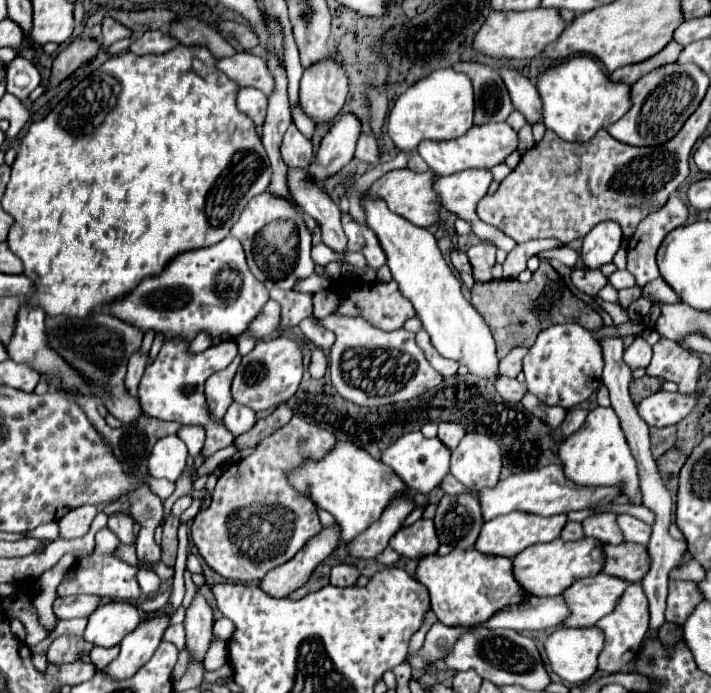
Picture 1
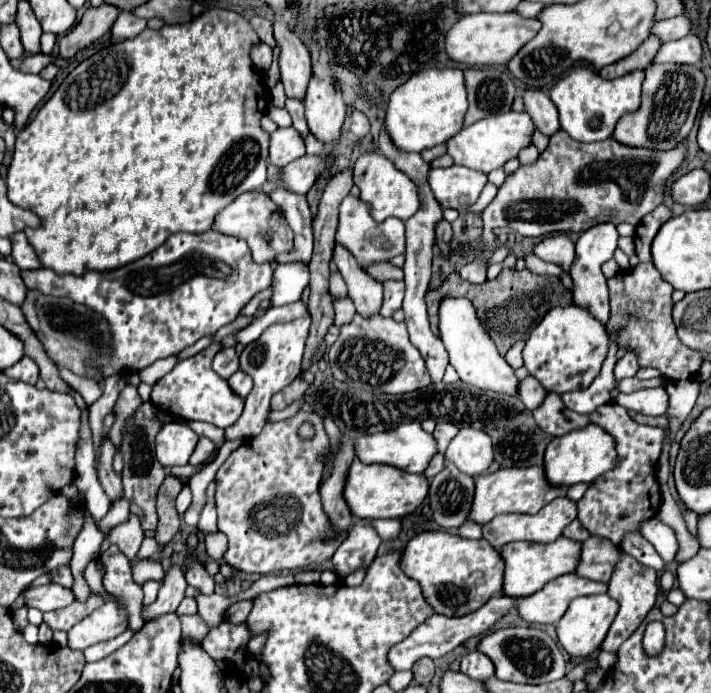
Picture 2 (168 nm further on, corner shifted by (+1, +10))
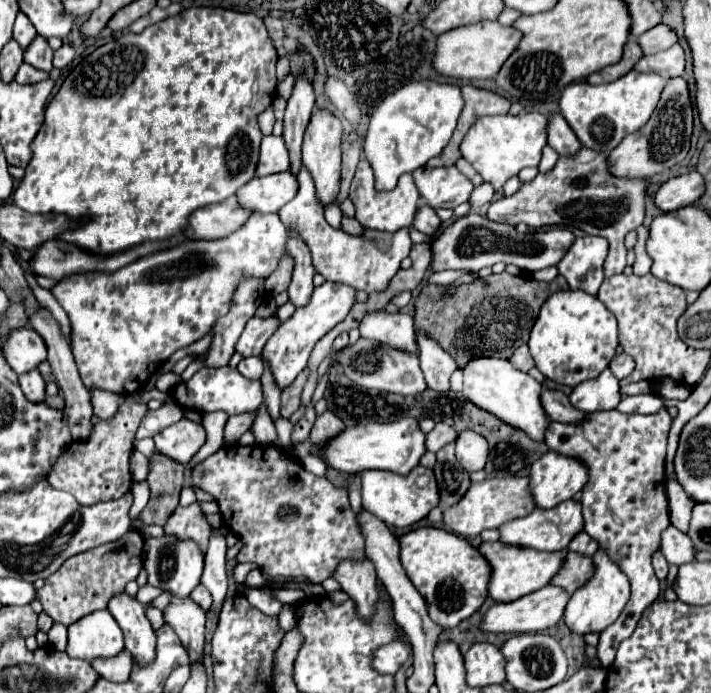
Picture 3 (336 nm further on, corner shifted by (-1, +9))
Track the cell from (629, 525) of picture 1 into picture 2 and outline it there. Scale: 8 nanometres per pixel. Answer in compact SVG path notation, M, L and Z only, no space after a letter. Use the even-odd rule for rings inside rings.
M657 516L641 526L641 534L655 546L655 550L659 552L659 556L663 558L665 564L671 564L671 562L675 560L677 550L679 550L677 536L675 536L675 532L673 532L667 524L663 524Z

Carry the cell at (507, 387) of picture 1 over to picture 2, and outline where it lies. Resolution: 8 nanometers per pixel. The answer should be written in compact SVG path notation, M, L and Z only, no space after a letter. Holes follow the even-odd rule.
M533 376L525 378L521 382L521 386L519 386L519 396L521 396L523 404L527 406L527 410L535 410L539 404L543 404L543 400L547 398L547 394L549 392Z

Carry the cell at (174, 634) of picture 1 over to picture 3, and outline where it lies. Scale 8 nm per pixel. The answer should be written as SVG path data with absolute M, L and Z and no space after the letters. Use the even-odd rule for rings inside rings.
M197 585L197 589L189 595L203 611L209 611L211 609L211 605L213 605L213 599L211 599L211 595L207 593L207 589L203 587L203 585Z

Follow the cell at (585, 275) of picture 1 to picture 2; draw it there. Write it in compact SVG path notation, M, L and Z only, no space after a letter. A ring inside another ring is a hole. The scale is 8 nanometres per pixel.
M553 234L553 236L543 238L539 244L533 246L533 252L541 260L557 264L563 270L569 270L573 258L575 258L571 238L567 234Z

